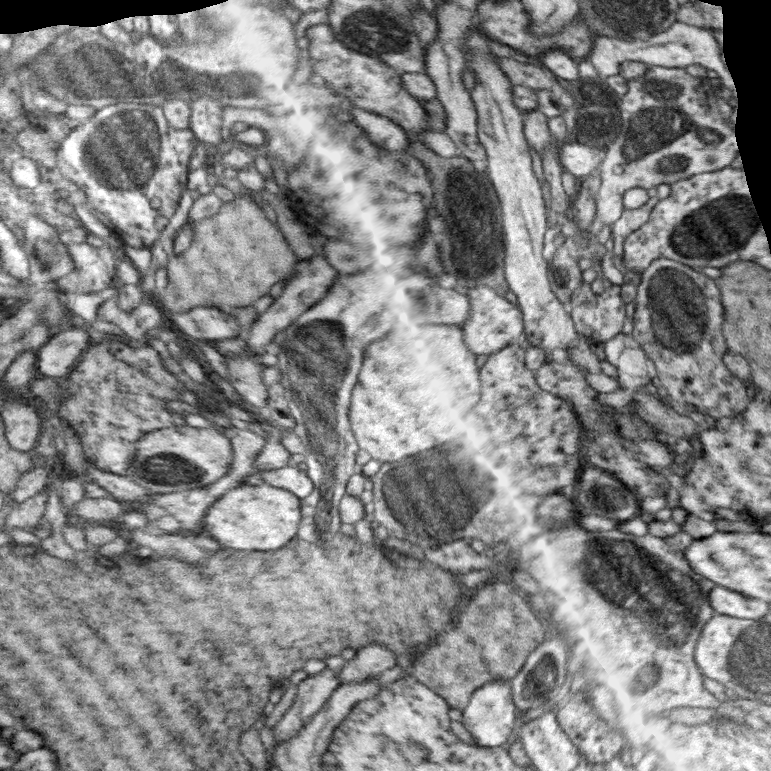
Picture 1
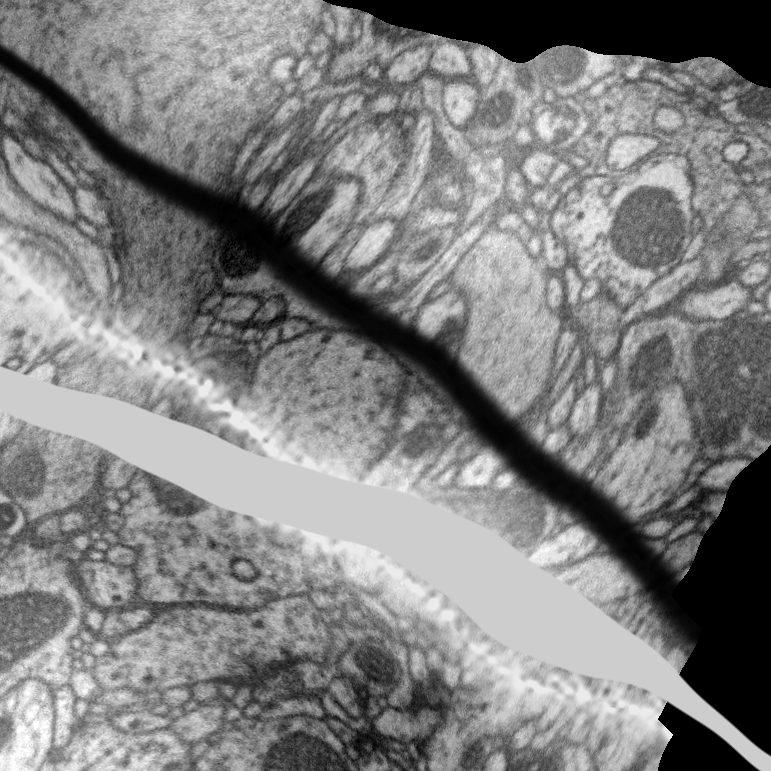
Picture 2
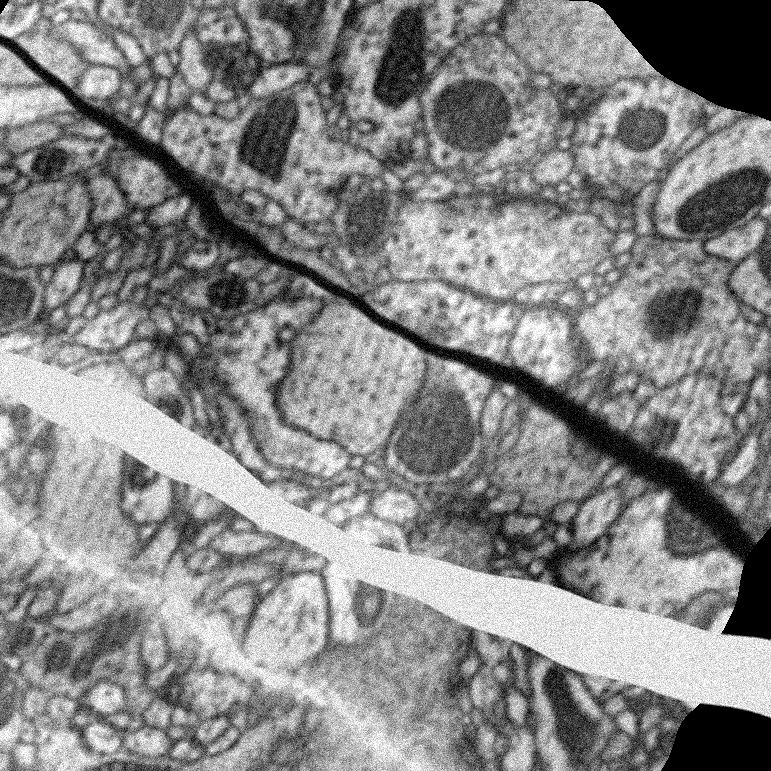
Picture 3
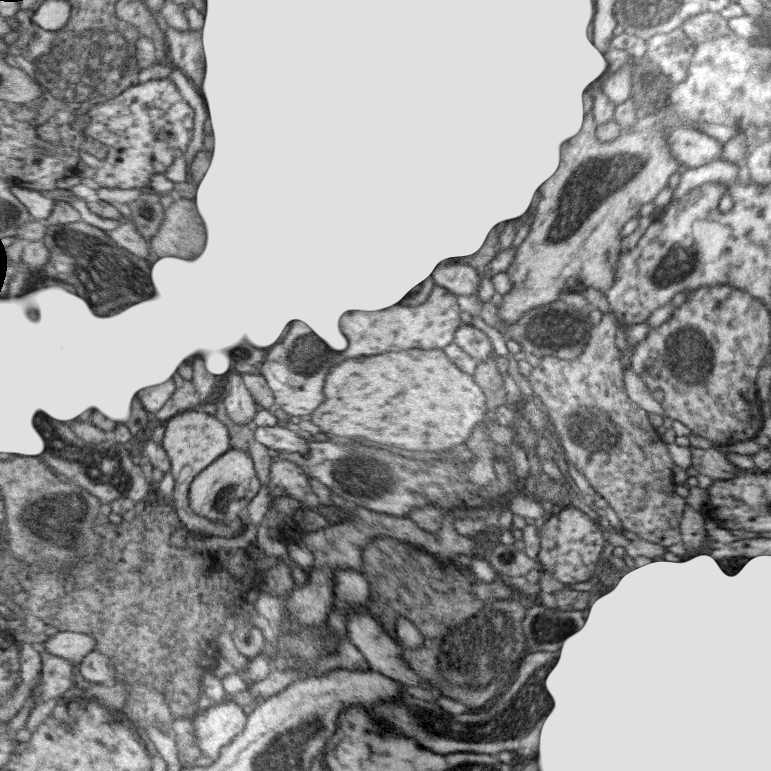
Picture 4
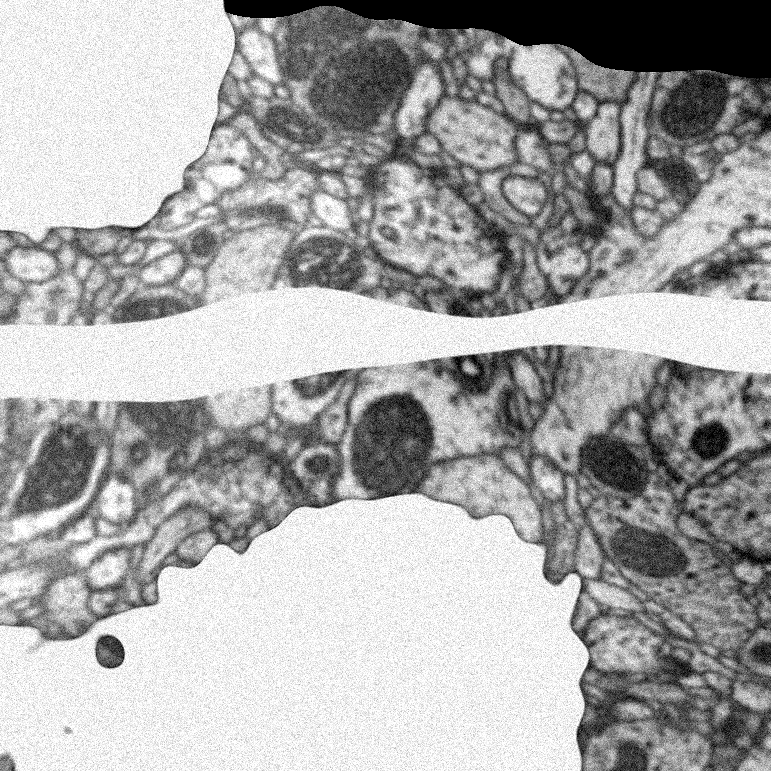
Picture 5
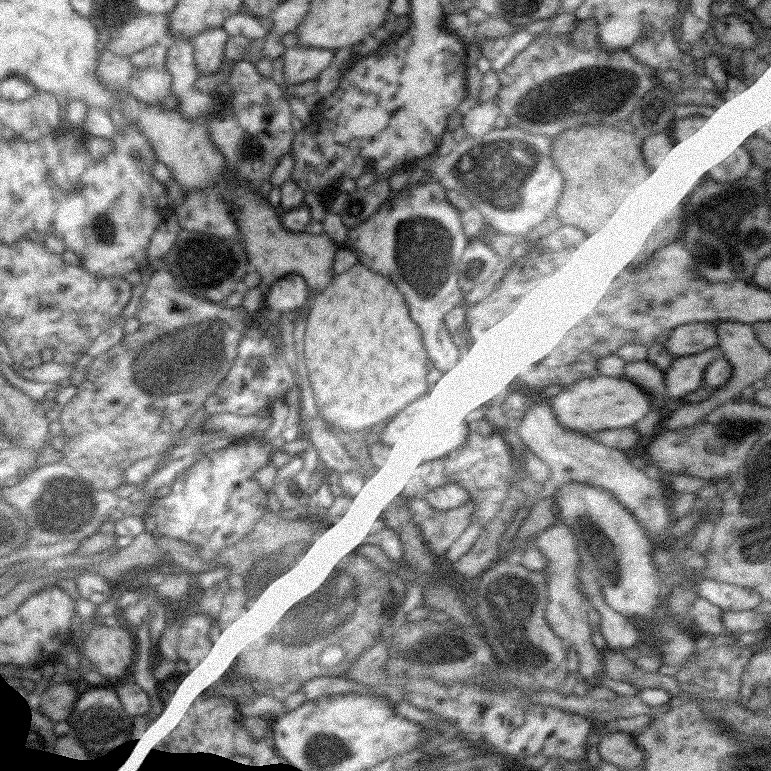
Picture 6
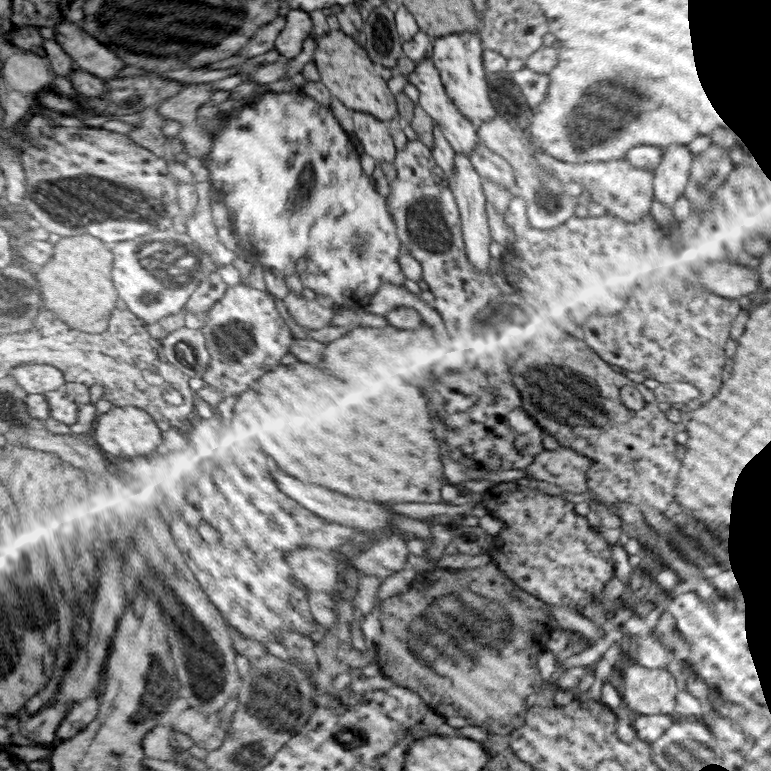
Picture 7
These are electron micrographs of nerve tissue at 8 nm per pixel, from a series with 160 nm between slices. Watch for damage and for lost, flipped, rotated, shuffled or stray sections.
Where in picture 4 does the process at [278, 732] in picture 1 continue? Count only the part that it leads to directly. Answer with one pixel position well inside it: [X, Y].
[214, 729]

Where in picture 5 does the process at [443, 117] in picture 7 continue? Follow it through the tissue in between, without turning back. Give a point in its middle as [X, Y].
[602, 133]

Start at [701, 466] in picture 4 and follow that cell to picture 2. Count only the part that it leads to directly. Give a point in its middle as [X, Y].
[195, 725]

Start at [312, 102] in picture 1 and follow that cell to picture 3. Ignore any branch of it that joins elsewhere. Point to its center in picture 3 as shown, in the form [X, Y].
[109, 204]

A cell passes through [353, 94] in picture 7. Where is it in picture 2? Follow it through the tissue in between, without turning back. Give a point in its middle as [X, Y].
[643, 473]

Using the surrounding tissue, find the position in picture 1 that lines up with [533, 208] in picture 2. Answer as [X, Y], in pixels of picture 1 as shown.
[134, 268]

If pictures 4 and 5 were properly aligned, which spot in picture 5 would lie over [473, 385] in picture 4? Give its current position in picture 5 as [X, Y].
[536, 505]

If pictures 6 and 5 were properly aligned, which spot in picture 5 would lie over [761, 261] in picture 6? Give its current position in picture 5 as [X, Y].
[131, 483]

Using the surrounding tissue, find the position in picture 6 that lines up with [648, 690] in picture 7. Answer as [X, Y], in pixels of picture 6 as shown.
[119, 657]

